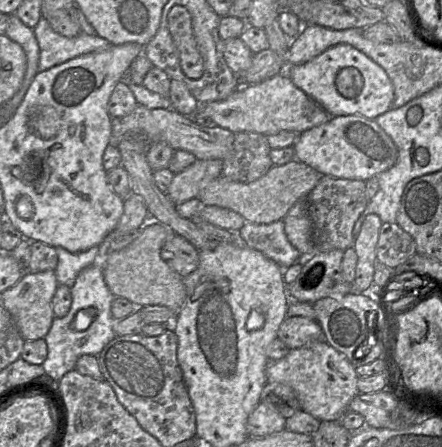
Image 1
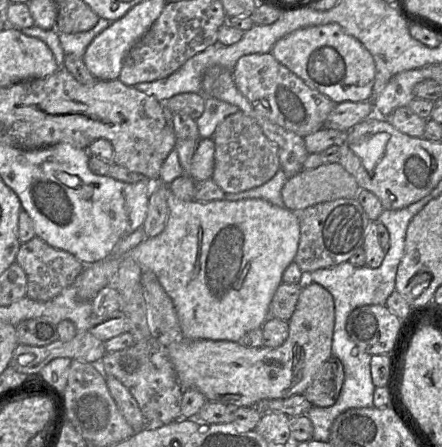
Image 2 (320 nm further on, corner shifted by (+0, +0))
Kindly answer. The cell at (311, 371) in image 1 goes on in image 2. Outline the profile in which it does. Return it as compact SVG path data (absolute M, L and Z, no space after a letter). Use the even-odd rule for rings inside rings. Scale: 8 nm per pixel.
M310 282L302 287L295 310L288 320L288 337L277 348L250 348L239 342L227 340L187 340L181 337L169 338L164 342L166 342L167 354L183 390L196 389L206 397L207 401L221 402L231 407L252 407L265 399L284 399L303 394L321 365L332 356L333 328L334 301L332 296L321 285Z

